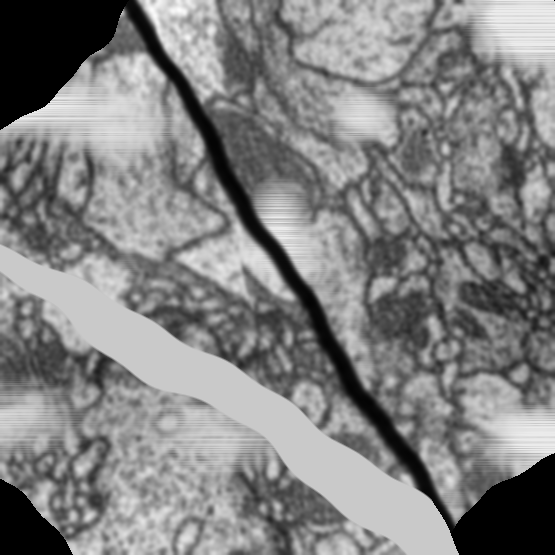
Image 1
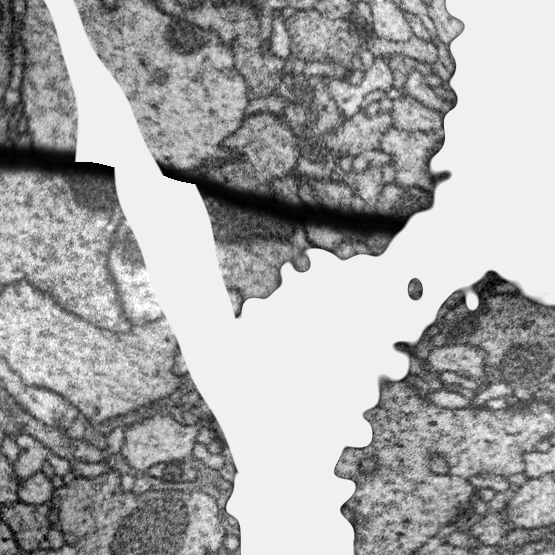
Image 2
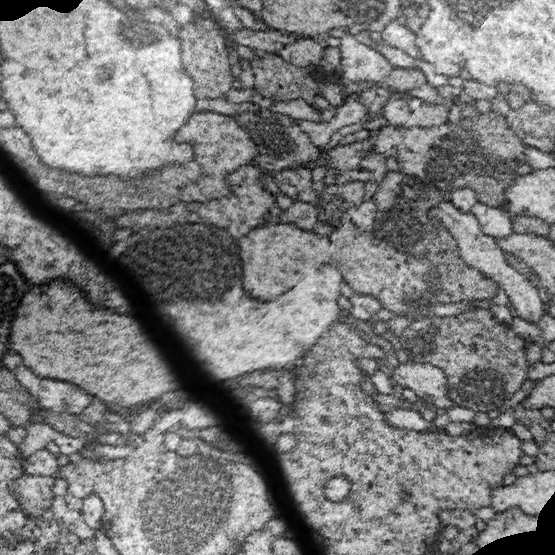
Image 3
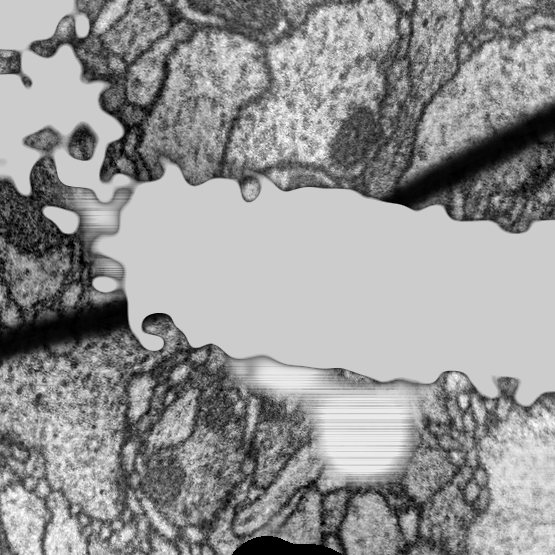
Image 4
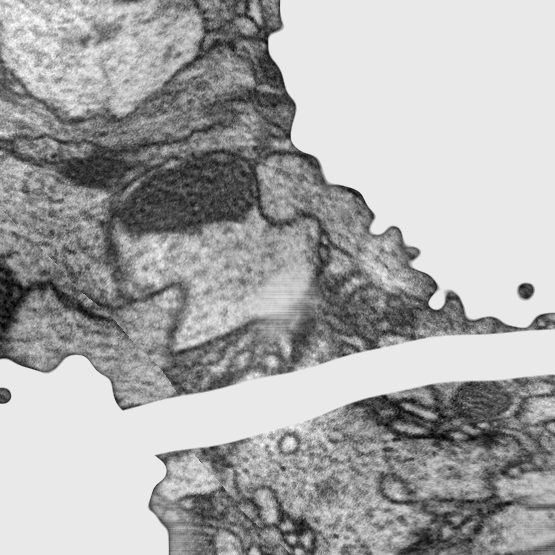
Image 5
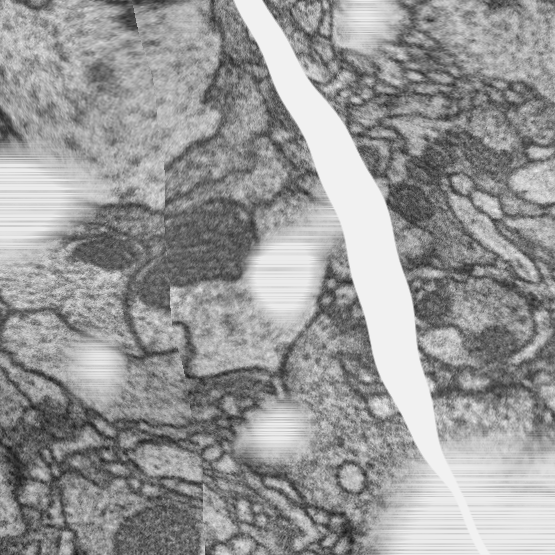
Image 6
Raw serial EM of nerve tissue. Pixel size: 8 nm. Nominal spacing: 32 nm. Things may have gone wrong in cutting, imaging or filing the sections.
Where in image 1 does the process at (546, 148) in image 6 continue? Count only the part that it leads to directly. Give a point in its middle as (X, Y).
(519, 374)

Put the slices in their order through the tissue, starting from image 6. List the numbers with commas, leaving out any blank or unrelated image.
6, 4, 3, 2, 5, 1

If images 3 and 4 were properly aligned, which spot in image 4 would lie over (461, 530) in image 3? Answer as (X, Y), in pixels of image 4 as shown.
(25, 463)

